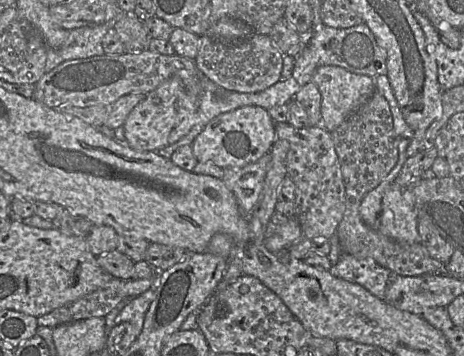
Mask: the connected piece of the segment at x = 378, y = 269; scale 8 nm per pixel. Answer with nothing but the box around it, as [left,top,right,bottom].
[330,253,393,300]

